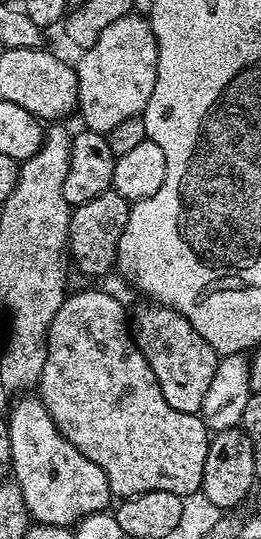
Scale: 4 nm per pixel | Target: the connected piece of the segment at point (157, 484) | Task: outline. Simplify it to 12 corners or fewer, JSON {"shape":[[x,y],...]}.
{"shape":[[109,292],[66,295],[39,398],[114,497],[200,493],[167,406]]}

